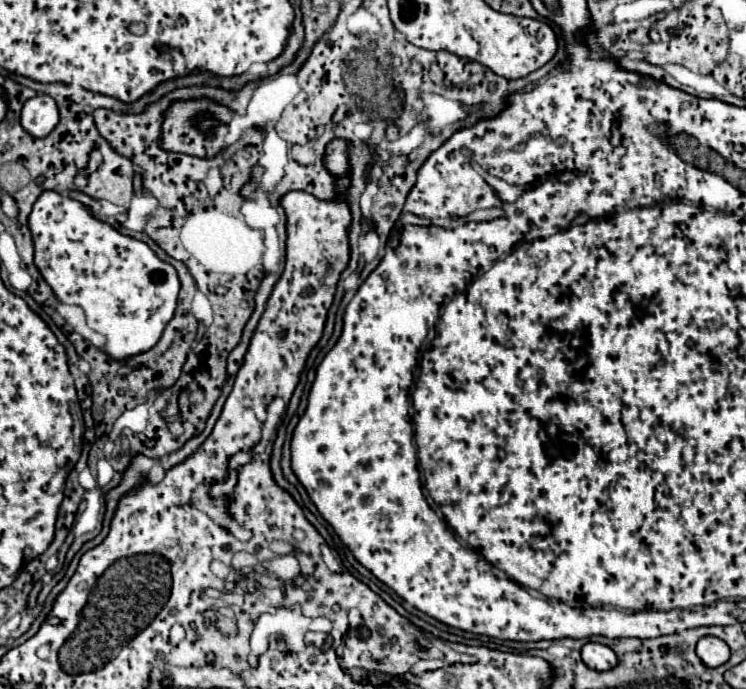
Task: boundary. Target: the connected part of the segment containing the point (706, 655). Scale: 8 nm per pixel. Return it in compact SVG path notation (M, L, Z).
M703 637L697 643L697 655L707 667L719 667L729 661L729 647L717 637Z

